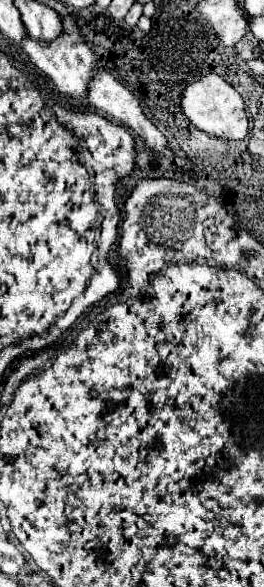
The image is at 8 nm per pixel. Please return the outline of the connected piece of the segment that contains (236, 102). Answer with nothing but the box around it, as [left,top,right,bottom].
[180,73,248,139]

